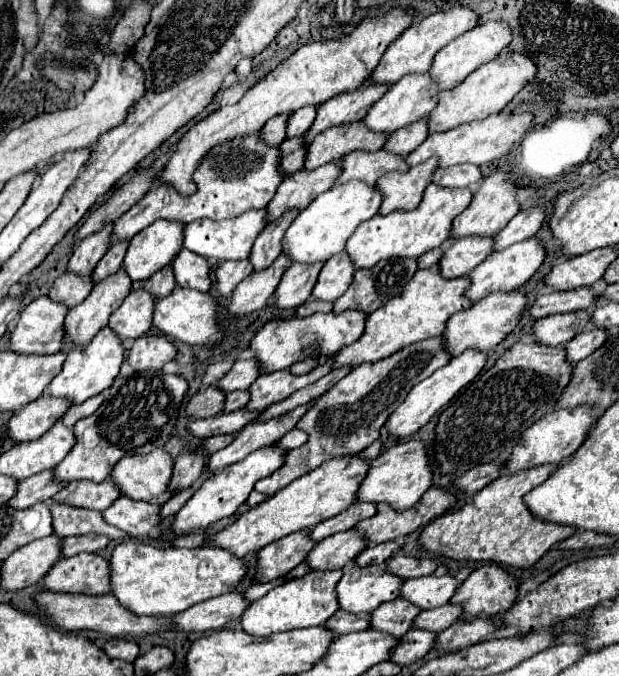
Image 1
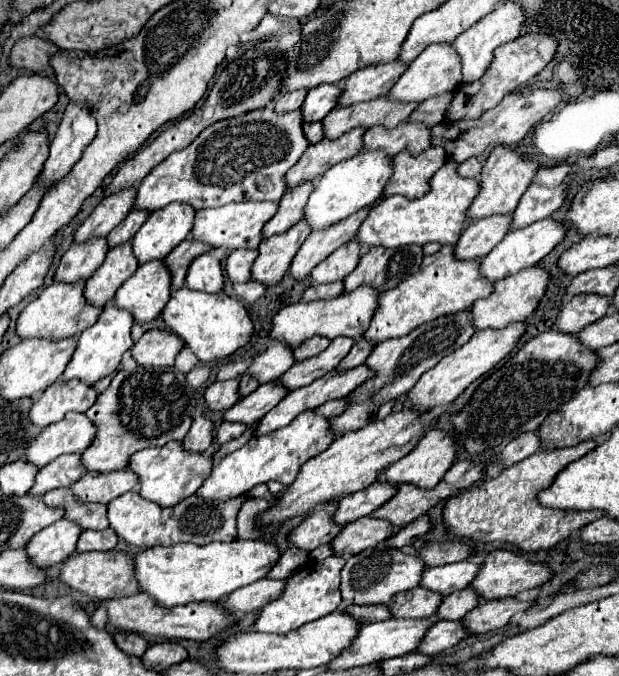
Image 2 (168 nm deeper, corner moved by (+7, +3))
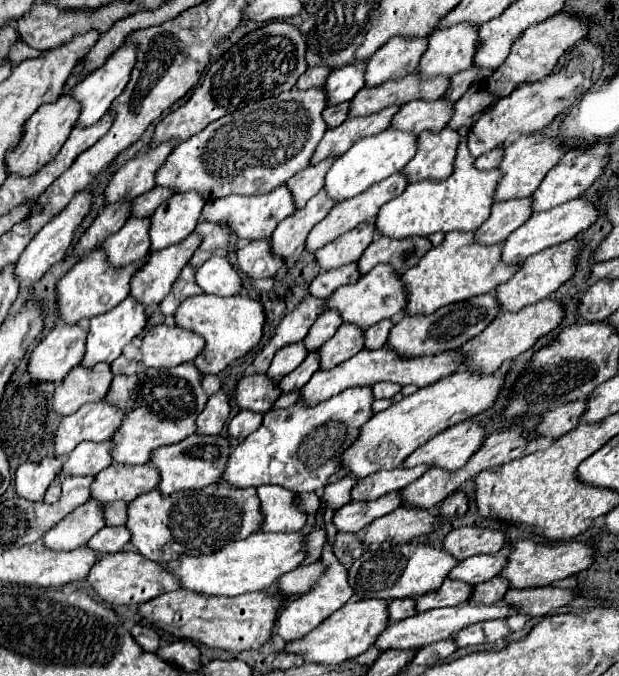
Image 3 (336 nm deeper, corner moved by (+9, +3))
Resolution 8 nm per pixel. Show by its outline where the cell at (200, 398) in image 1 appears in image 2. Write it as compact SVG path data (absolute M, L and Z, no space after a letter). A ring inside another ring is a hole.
M238 378L210 384L204 392L204 400L210 406L210 410L220 410L222 412L222 410L228 410L232 404L236 404L240 400L238 384L240 384Z

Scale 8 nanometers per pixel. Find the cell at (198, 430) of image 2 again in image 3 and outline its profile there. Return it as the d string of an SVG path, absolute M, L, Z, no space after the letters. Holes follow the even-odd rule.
M216 392L204 406L204 410L196 418L196 434L200 436L210 436L210 434L220 434L224 428L224 422L230 414L230 404L228 396L224 392Z

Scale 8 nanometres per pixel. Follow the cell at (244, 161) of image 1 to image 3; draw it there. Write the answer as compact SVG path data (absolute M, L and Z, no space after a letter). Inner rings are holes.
M294 88L208 124L198 136L170 152L166 162L156 170L156 186L170 188L176 194L194 190L206 202L230 194L254 196L276 190L310 164L316 144L328 130L320 116L326 108L322 100L326 100L322 88Z

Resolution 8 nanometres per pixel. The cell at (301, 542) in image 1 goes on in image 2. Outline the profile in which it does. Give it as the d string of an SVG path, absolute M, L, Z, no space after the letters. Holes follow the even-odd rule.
M326 506L324 510L314 510L292 534L290 534L290 544L310 552L322 544L330 544L334 536L344 528L340 524L332 524L332 512L336 508Z

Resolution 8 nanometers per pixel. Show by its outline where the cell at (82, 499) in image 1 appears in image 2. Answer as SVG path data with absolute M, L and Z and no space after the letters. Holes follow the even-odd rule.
M118 470L118 472L88 472L84 478L74 482L70 488L72 492L84 502L100 502L108 504L116 496L124 492L138 490L138 476L132 470Z

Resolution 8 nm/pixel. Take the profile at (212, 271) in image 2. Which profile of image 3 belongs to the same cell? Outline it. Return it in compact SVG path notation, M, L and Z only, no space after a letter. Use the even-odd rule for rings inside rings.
M212 256L196 268L196 284L206 294L234 296L240 290L240 276L224 256Z

